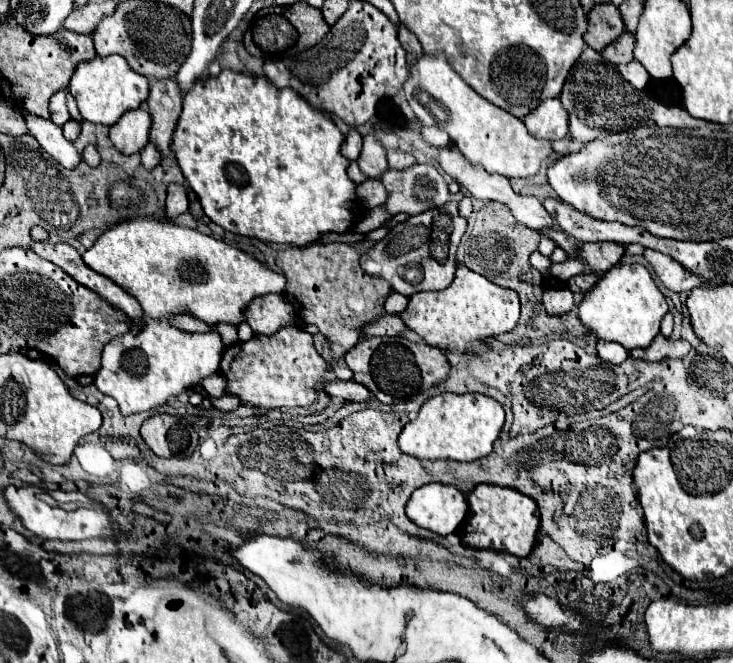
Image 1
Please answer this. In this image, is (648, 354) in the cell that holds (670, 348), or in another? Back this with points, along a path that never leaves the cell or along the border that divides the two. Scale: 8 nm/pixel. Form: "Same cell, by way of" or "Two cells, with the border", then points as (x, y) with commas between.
Same cell, by way of (659, 345)

